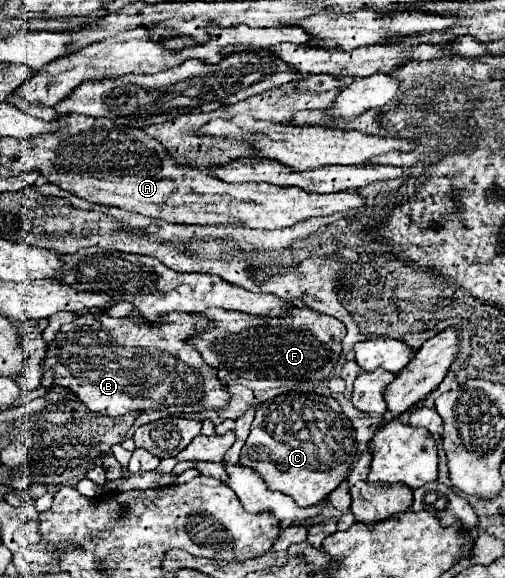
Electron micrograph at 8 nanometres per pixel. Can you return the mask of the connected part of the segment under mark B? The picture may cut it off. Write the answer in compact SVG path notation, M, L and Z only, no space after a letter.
M86 313L72 323L60 327L48 349L46 367L54 371L54 385L70 389L80 399L80 403L100 415L114 417L128 411L168 411L170 415L182 417L206 409L220 409L226 407L230 395L226 387L218 381L216 371L206 365L198 351L186 341L192 331L206 329L206 325L206 317L190 313L168 313L162 315L162 319L156 323L142 319L114 319L106 313Z

